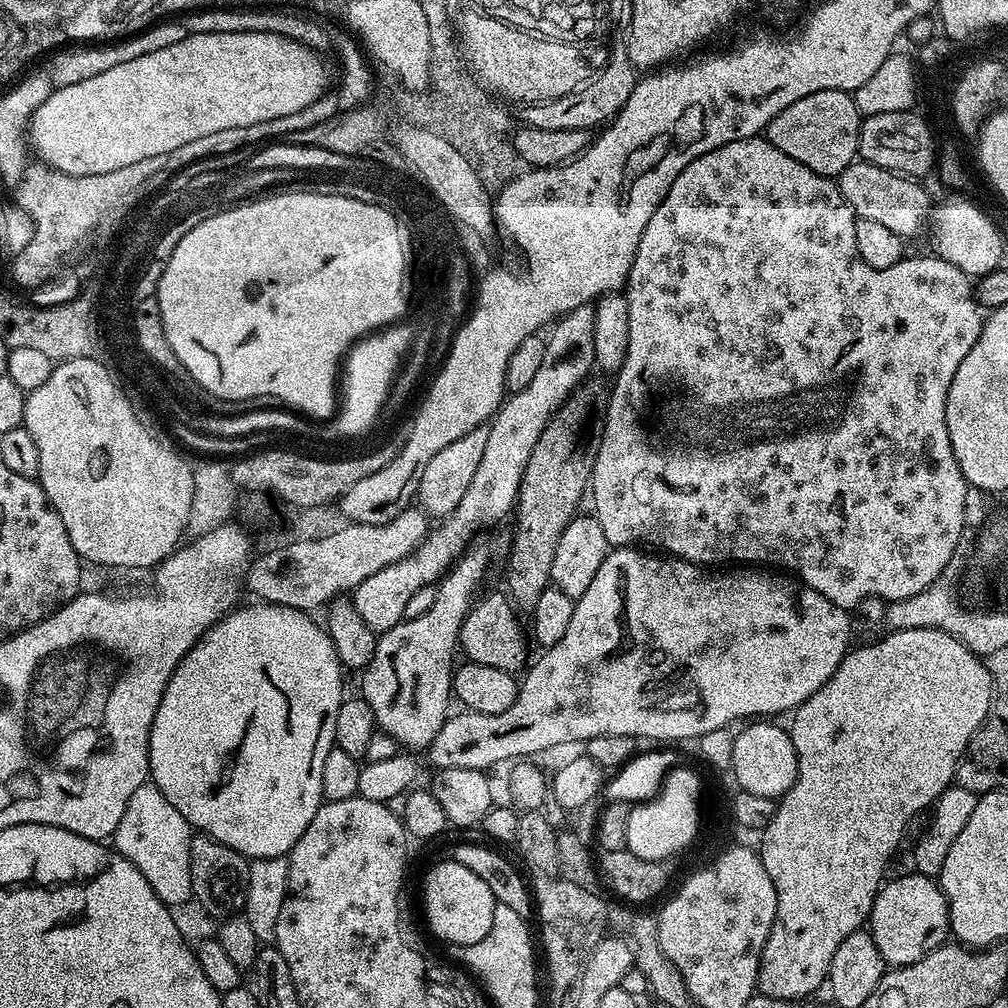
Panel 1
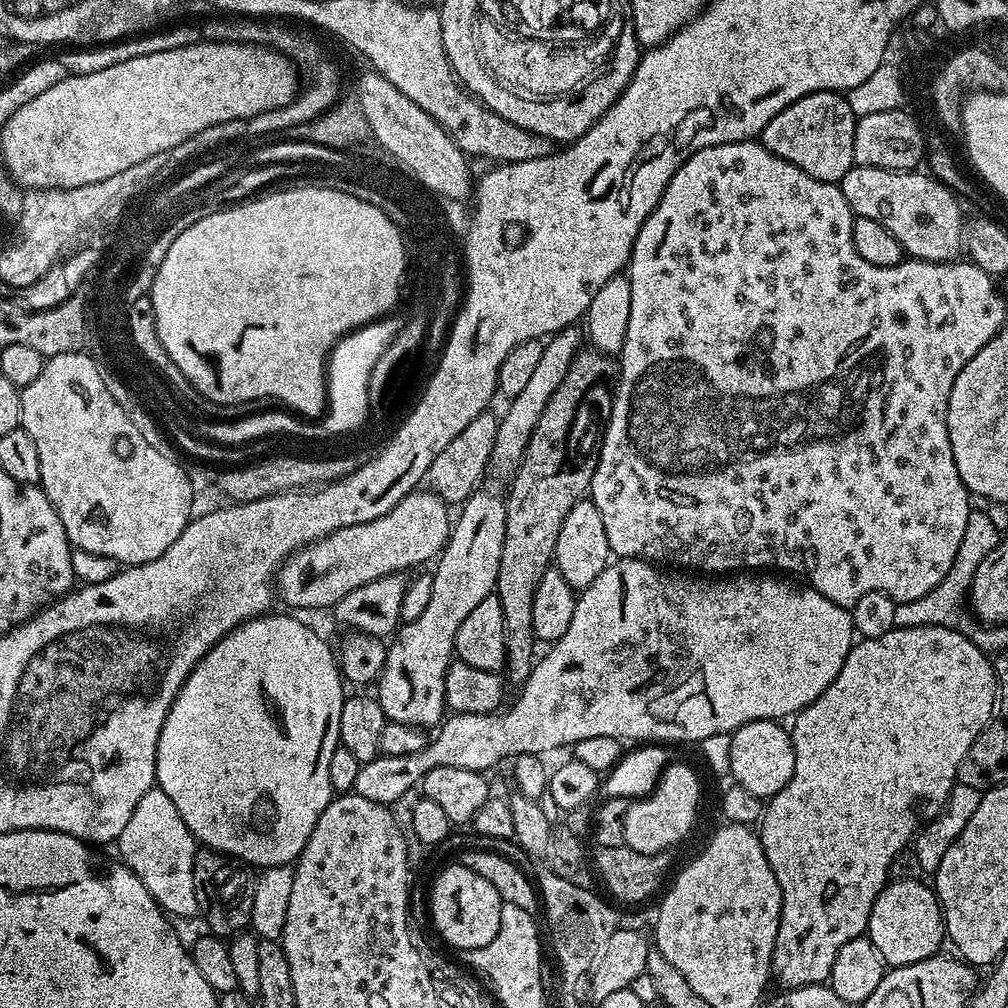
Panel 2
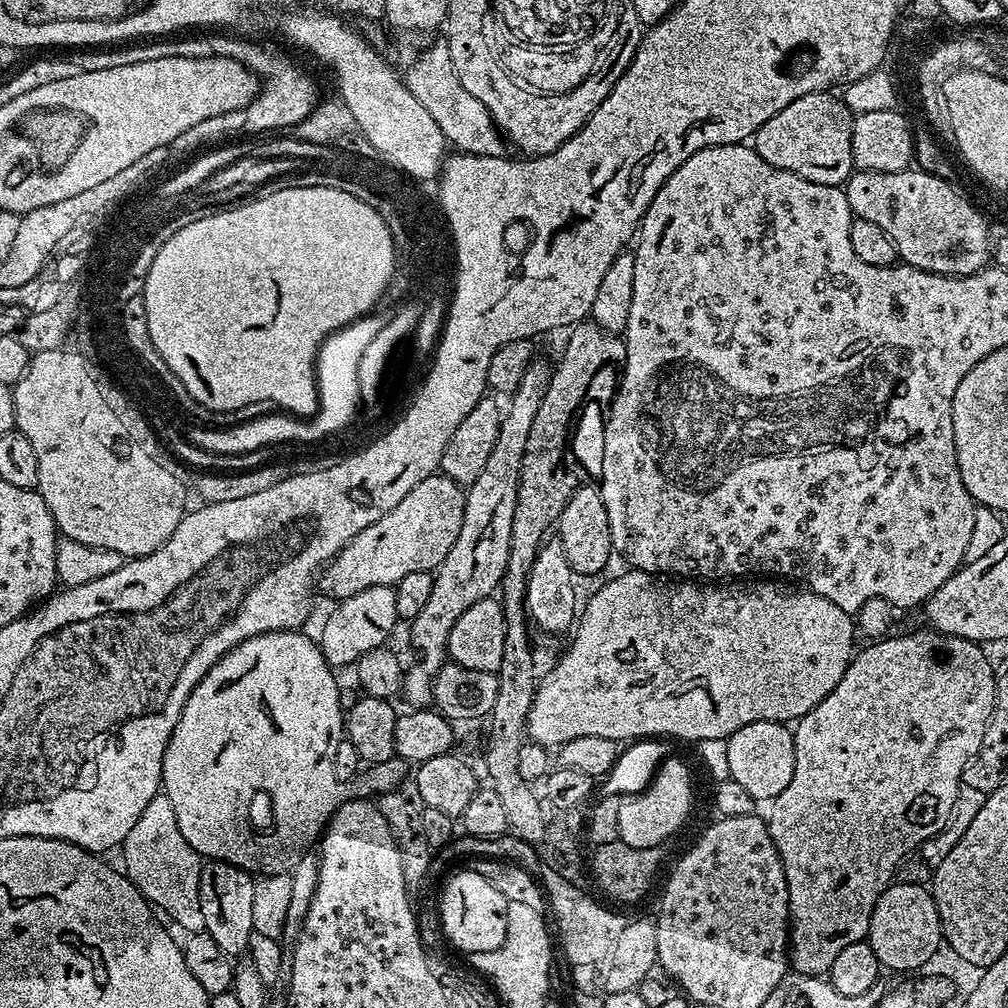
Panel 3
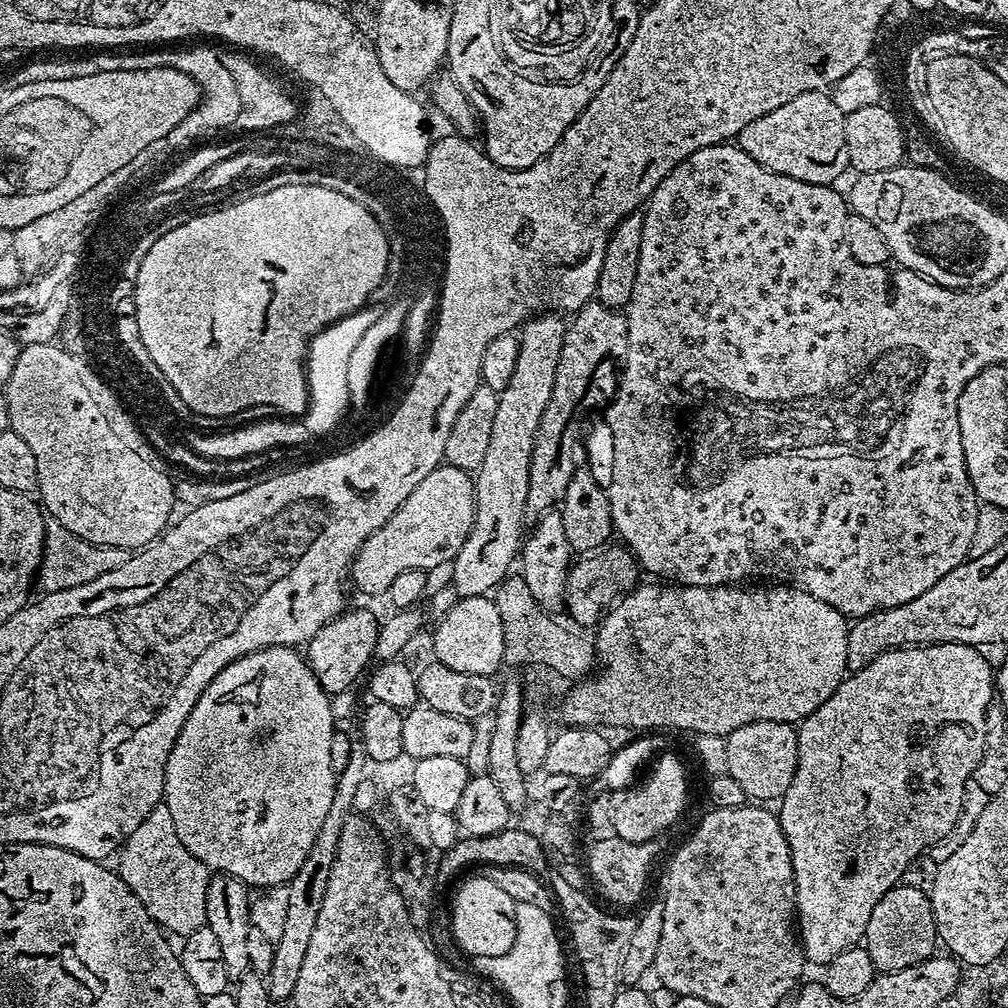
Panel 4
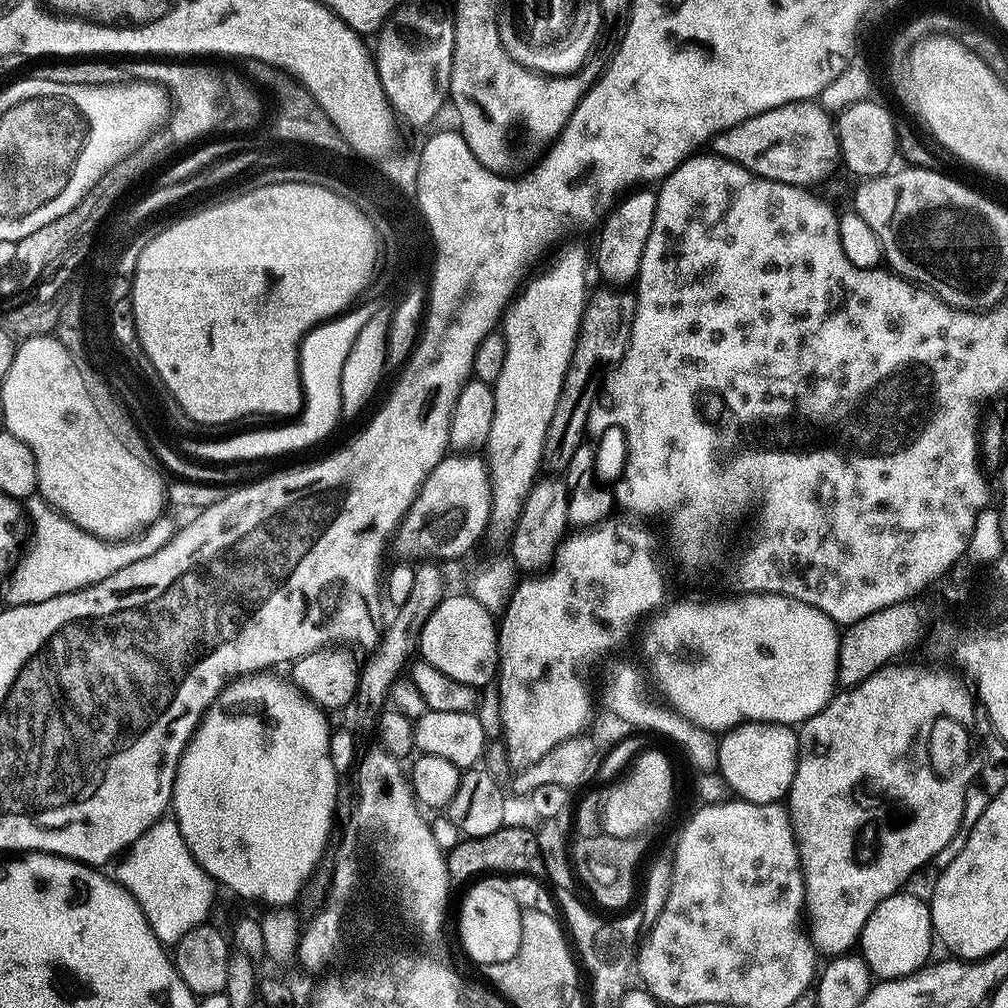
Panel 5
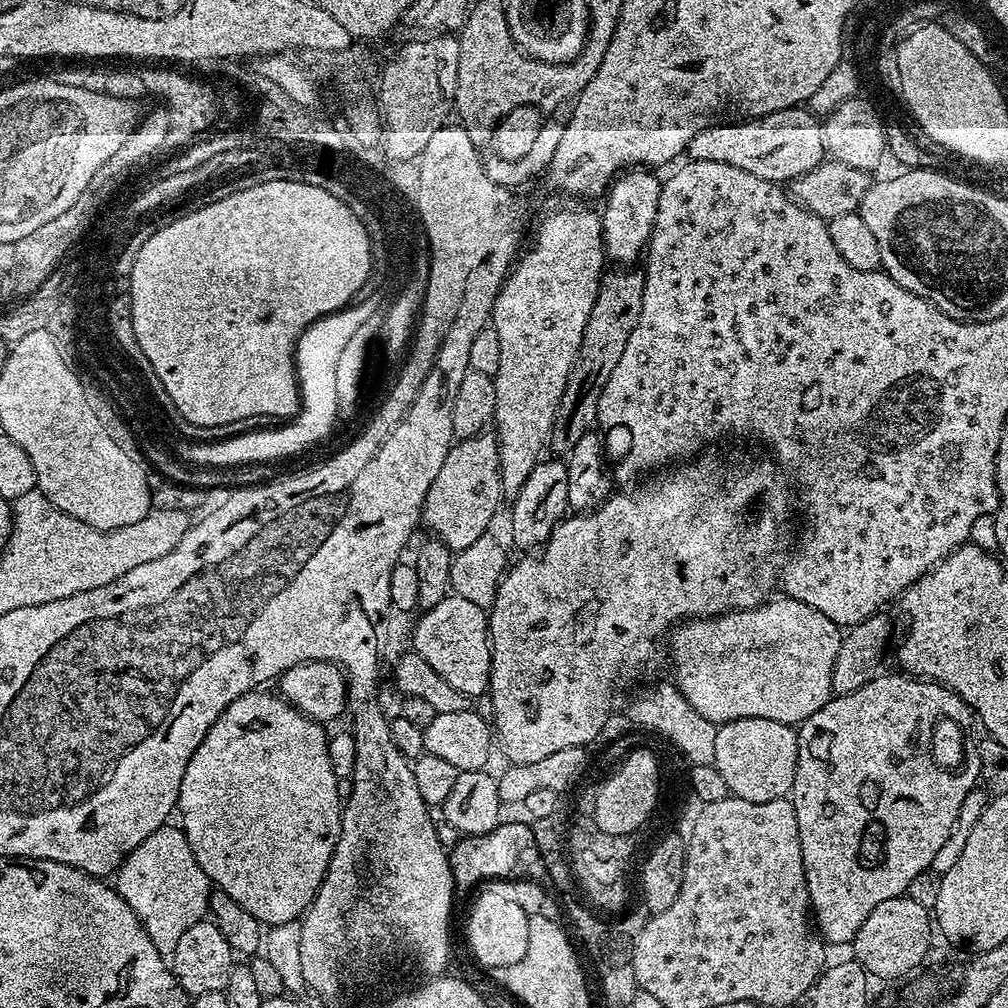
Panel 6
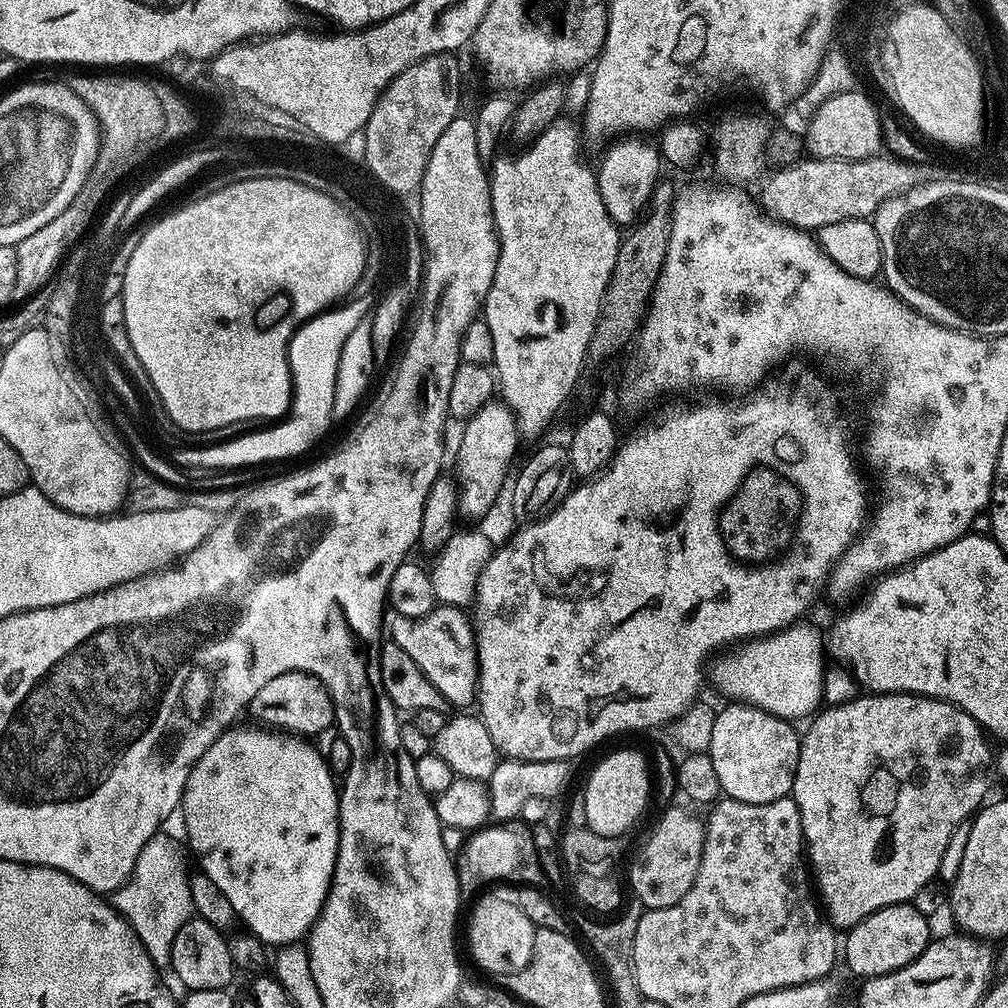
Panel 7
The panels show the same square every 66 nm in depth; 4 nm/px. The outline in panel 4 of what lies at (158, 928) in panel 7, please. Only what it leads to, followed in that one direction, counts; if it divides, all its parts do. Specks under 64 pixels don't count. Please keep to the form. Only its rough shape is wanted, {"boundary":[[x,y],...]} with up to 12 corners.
{"boundary":[[164,803],[119,849],[122,882],[165,933],[207,925],[210,869]]}

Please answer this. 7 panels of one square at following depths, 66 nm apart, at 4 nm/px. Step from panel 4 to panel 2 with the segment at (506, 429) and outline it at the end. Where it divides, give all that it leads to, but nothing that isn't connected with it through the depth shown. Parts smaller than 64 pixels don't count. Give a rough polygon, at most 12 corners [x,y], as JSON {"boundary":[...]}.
{"boundary":[[477,488],[400,624],[374,695],[389,721],[445,719],[458,626],[496,591],[501,493]]}

